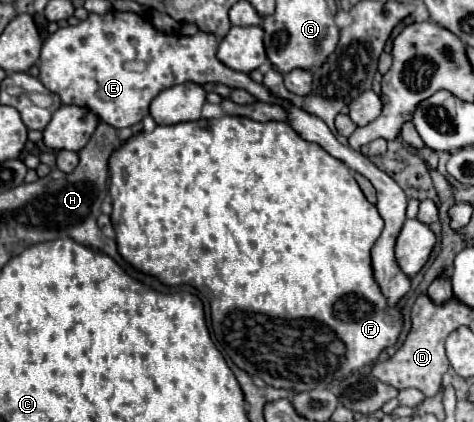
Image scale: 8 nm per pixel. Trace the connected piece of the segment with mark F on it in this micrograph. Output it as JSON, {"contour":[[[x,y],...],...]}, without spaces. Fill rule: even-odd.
{"contour":[[[222,116],[212,120],[194,120],[172,126],[156,126],[152,132],[138,132],[122,142],[108,160],[110,184],[108,192],[112,198],[112,226],[116,232],[120,256],[138,272],[150,274],[166,286],[192,286],[202,292],[210,302],[212,330],[216,340],[222,344],[226,354],[238,368],[248,374],[258,374],[268,386],[286,390],[314,390],[320,384],[330,384],[336,378],[344,378],[352,370],[358,370],[378,358],[378,354],[392,346],[402,330],[402,316],[396,308],[390,308],[374,282],[370,266],[370,248],[384,230],[384,220],[376,206],[370,204],[358,188],[350,168],[332,158],[318,144],[302,140],[288,122],[256,122],[246,116]],[[296,320],[320,322],[300,324]]]}

